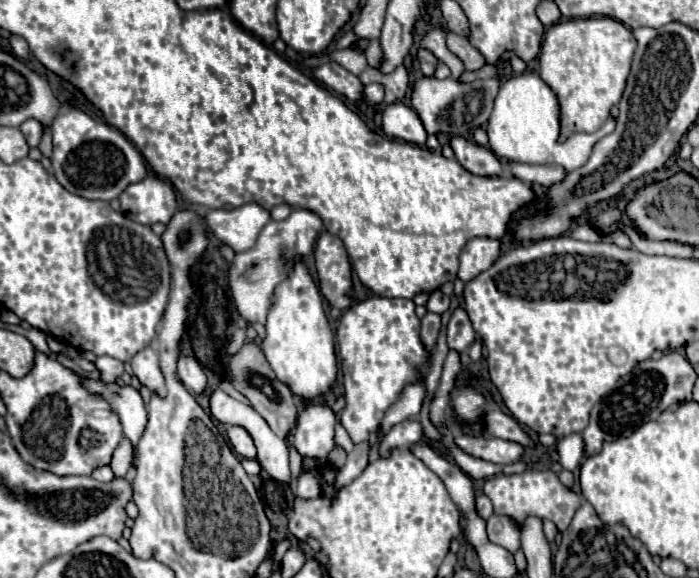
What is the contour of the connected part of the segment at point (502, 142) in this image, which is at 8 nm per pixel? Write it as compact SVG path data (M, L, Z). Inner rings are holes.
M525 70L523 74L515 74L503 82L499 96L495 100L495 108L487 122L489 148L497 158L505 158L509 162L519 164L557 164L567 172L581 168L591 154L591 148L597 140L615 130L617 120L613 116L591 134L575 132L565 142L559 142L561 134L561 112L559 100L555 92L543 82L543 78L535 70Z

